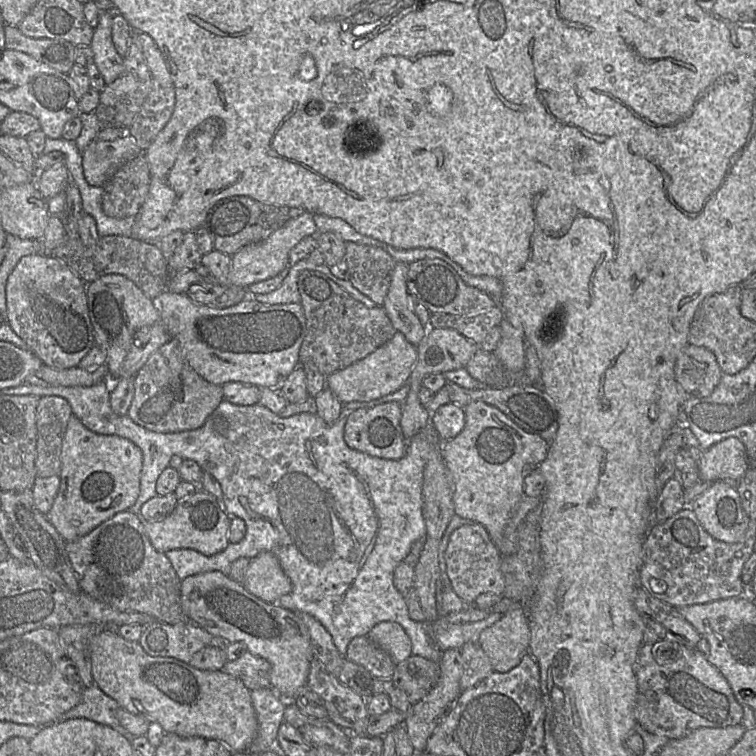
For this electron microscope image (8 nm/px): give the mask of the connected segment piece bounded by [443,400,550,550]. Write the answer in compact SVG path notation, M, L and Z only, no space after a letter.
M483 401L469 403L464 411L466 423L463 430L454 438L443 442L443 458L454 483L455 515L483 525L500 550L506 525L524 496L525 474L527 471L537 470L537 466L546 459L550 443L541 436L524 430L500 409Z

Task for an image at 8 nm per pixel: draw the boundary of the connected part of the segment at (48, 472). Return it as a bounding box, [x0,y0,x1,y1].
[36,396,71,477]

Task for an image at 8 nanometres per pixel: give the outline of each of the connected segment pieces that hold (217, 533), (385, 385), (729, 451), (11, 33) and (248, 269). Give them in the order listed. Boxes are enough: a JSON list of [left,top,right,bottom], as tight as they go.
[[142,490,231,556],[326,331,417,404],[698,437,747,481],[5,24,76,74],[229,212,317,288]]

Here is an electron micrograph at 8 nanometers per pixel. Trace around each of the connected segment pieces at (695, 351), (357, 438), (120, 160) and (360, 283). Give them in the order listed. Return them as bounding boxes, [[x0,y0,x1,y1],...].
[[674,344,722,397],[344,401,408,460],[82,133,145,186],[344,242,396,306]]

